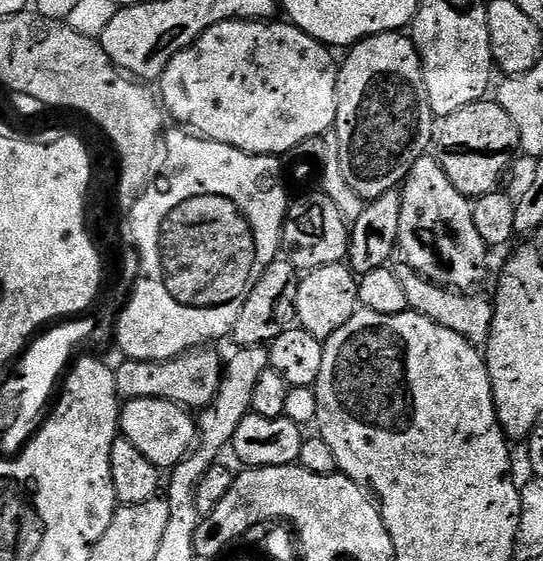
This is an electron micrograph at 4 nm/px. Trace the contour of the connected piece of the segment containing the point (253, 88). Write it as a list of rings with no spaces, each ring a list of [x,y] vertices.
[[[235,20],[208,28],[208,32],[201,34],[166,65],[160,79],[160,102],[165,113],[169,117],[171,114],[178,121],[175,123],[189,128],[195,135],[249,154],[284,156],[296,148],[296,144],[333,131],[338,111],[339,63],[330,55],[333,54],[331,47],[316,41],[289,21],[278,21]]]

